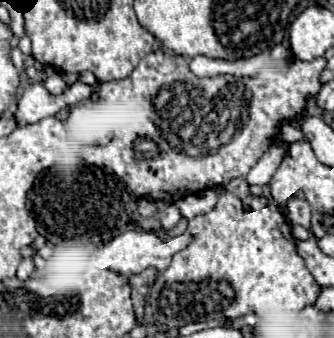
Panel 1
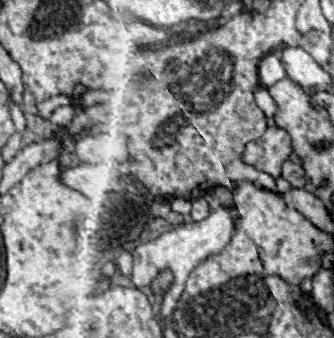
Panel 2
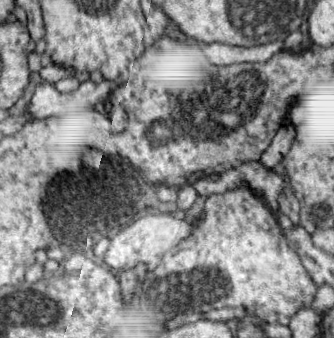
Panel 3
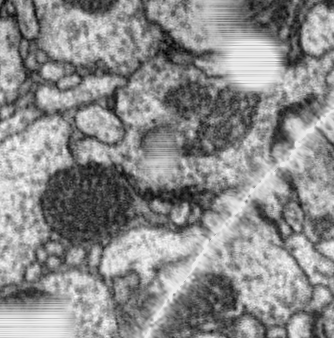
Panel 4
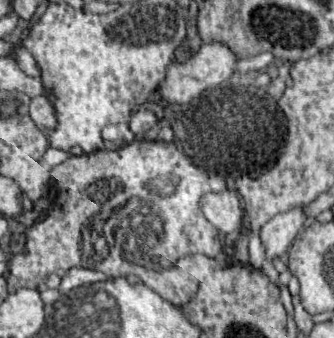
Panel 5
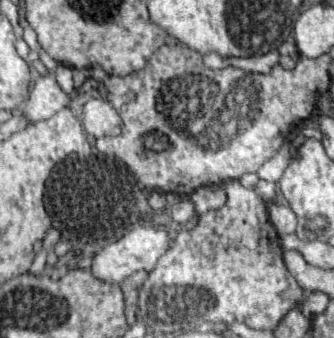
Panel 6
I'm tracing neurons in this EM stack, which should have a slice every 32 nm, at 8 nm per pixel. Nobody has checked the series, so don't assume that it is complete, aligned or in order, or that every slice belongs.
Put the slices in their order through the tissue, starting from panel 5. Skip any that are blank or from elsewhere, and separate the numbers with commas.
5, 6, 1, 3, 4, 2

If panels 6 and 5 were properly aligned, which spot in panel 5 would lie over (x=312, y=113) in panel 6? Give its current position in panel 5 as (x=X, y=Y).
(x=32, y=229)

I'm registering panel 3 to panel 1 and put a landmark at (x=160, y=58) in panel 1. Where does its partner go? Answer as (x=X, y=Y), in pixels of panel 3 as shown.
(x=173, y=42)

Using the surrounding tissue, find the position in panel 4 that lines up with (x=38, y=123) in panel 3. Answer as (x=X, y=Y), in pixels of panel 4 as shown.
(x=40, y=123)

